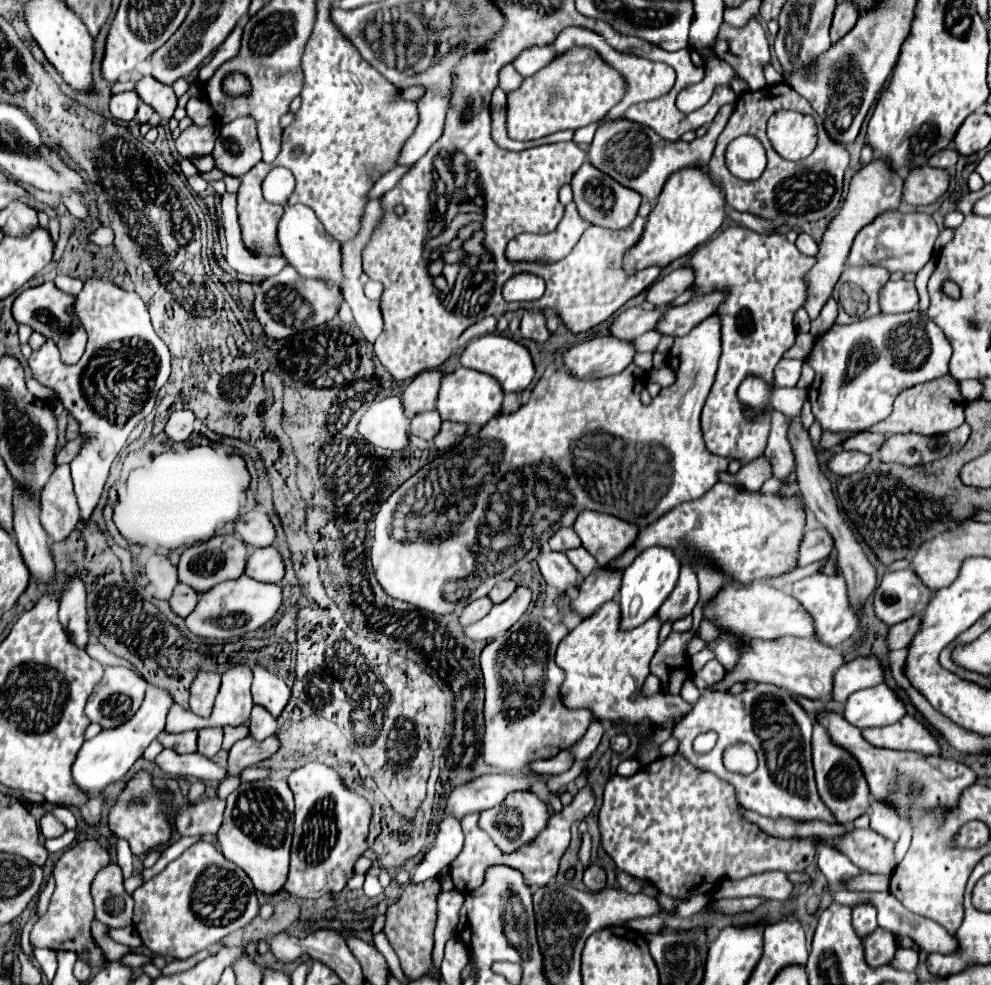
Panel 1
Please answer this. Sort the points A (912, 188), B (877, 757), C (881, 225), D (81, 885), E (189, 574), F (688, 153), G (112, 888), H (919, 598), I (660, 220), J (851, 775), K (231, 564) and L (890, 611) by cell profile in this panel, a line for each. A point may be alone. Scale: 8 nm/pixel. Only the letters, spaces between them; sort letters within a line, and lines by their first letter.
A
B
C
D
E K
F
G
H L
I
J

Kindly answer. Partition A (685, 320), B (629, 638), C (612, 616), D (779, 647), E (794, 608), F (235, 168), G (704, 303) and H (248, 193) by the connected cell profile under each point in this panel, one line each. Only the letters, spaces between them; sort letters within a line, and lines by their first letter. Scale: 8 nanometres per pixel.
A G
B C
D
E
F
H

